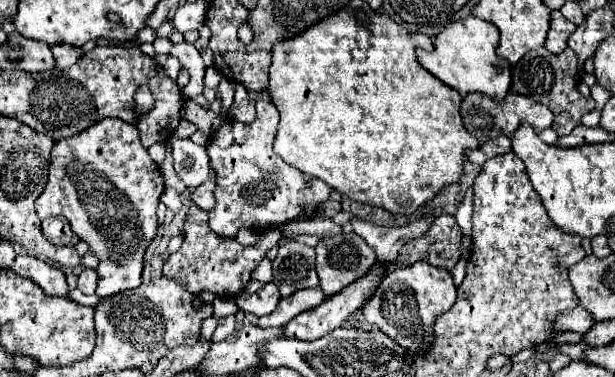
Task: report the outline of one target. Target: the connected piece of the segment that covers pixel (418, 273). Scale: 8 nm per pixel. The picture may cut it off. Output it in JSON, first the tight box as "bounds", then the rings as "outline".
{"bounds":[362,263,456,353],"outline":[[[414,263],[410,267],[390,271],[384,281],[378,285],[370,303],[362,307],[362,313],[370,325],[392,337],[396,343],[406,347],[410,353],[422,351],[422,347],[430,347],[432,343],[432,325],[434,319],[448,311],[456,301],[456,285],[452,281],[452,273],[434,267],[430,263]]]}

